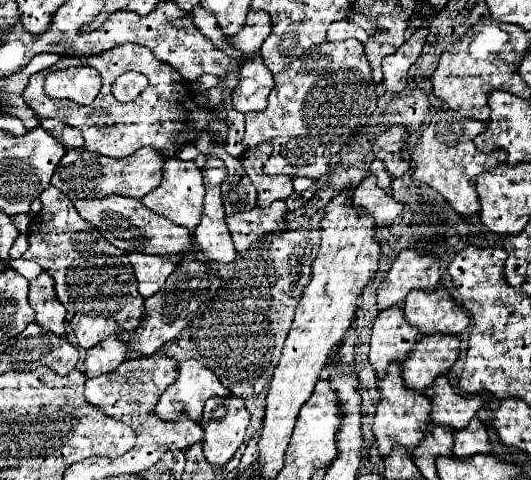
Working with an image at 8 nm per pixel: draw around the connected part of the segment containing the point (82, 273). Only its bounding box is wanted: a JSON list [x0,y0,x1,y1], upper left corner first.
[22,187,144,349]

